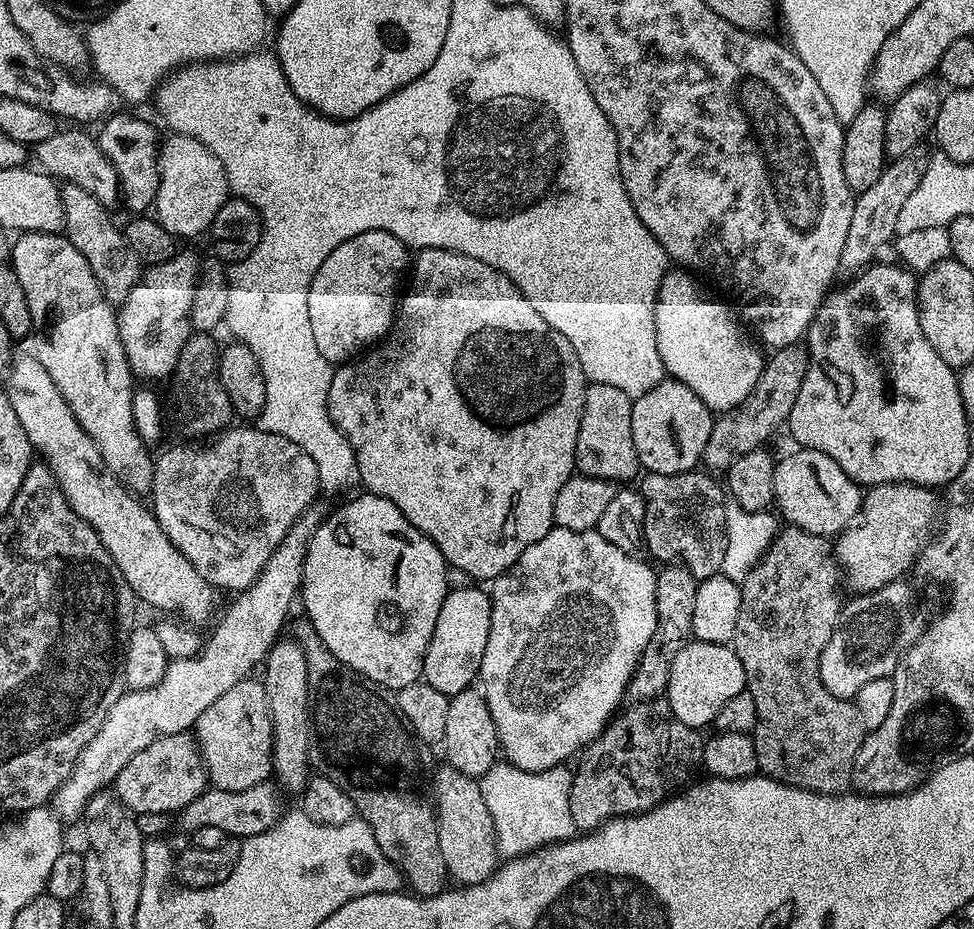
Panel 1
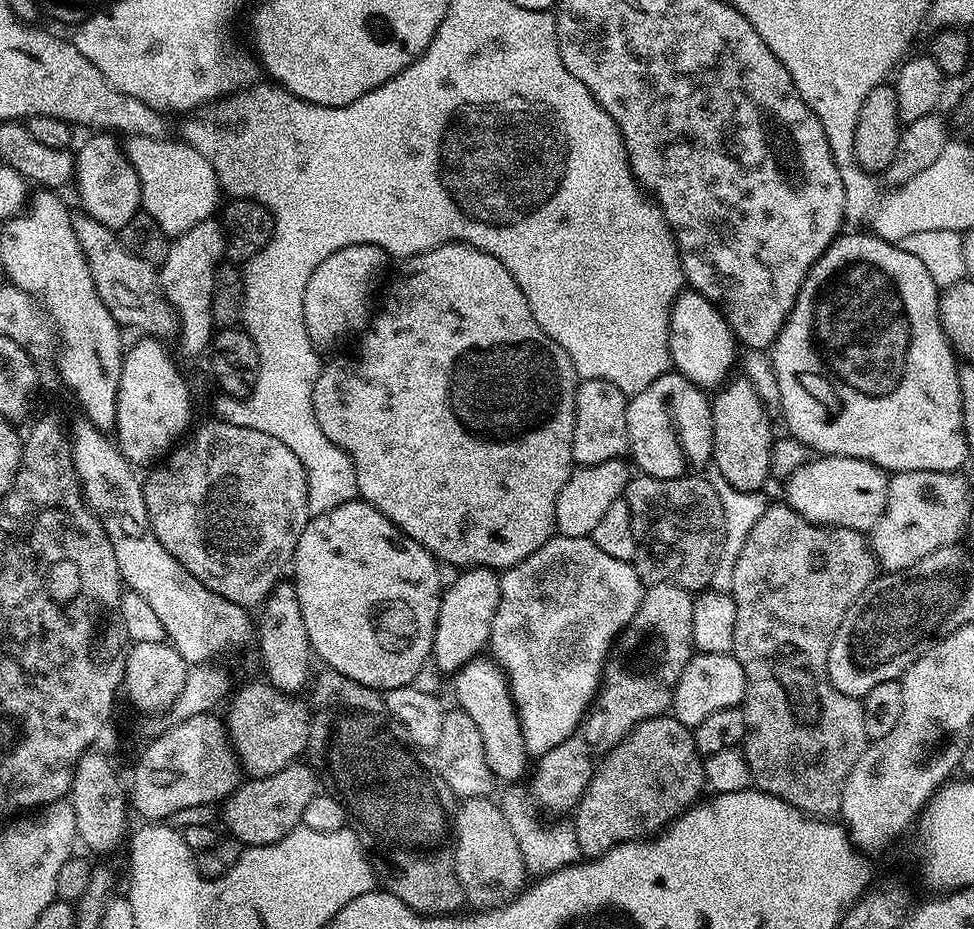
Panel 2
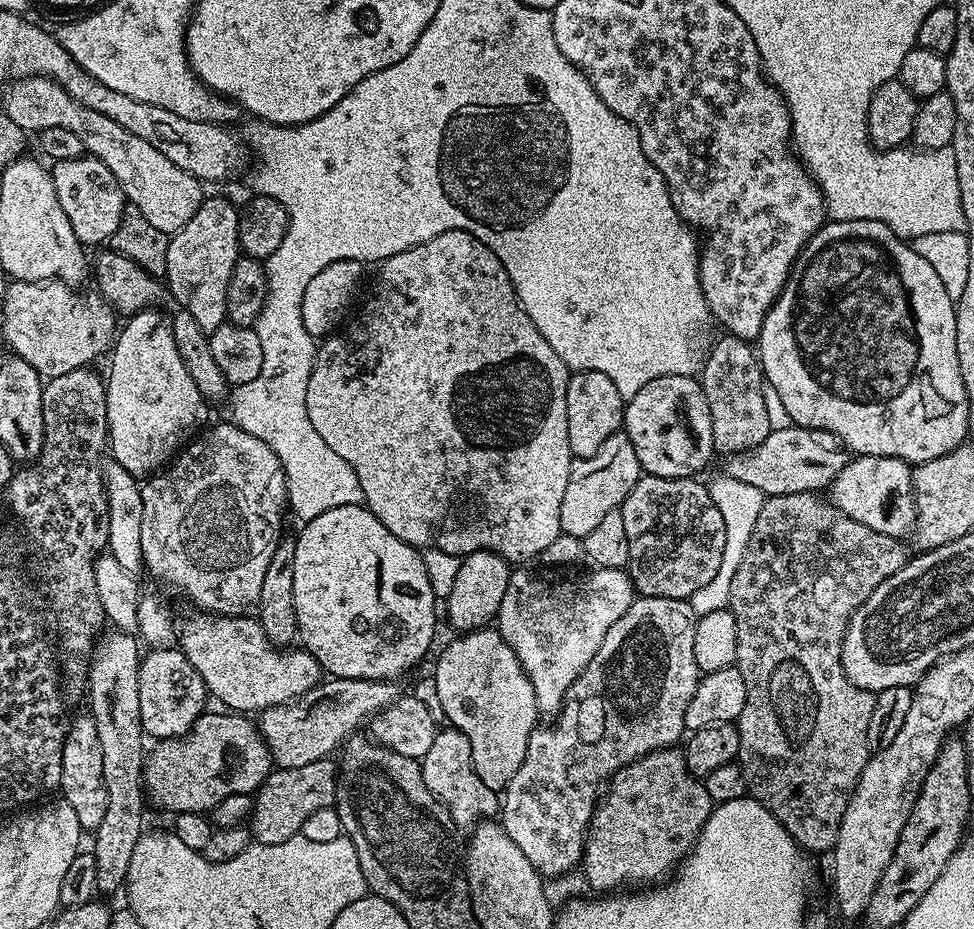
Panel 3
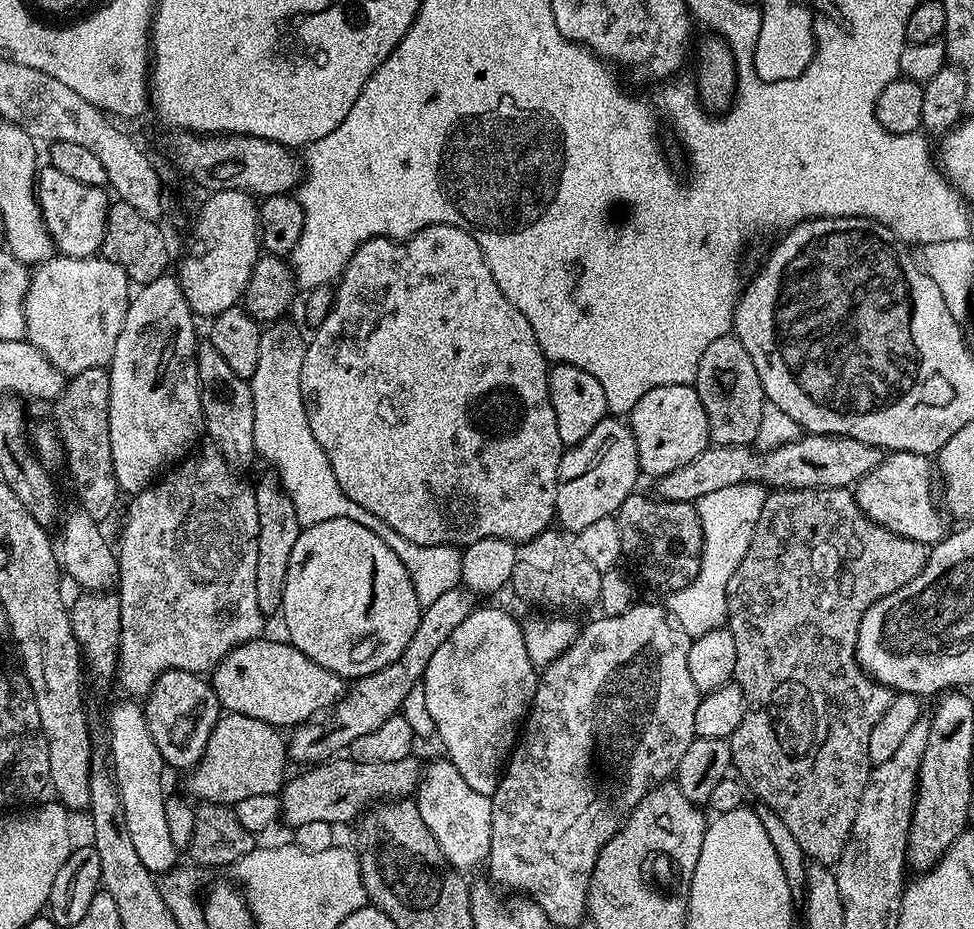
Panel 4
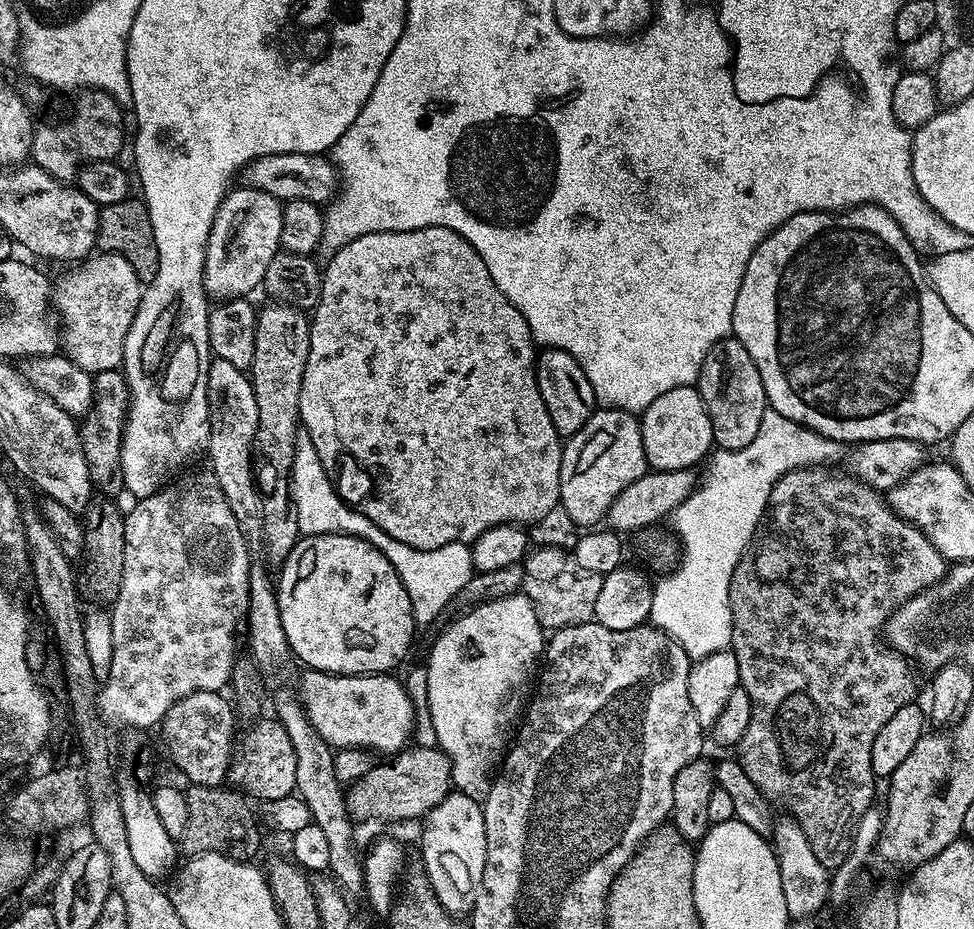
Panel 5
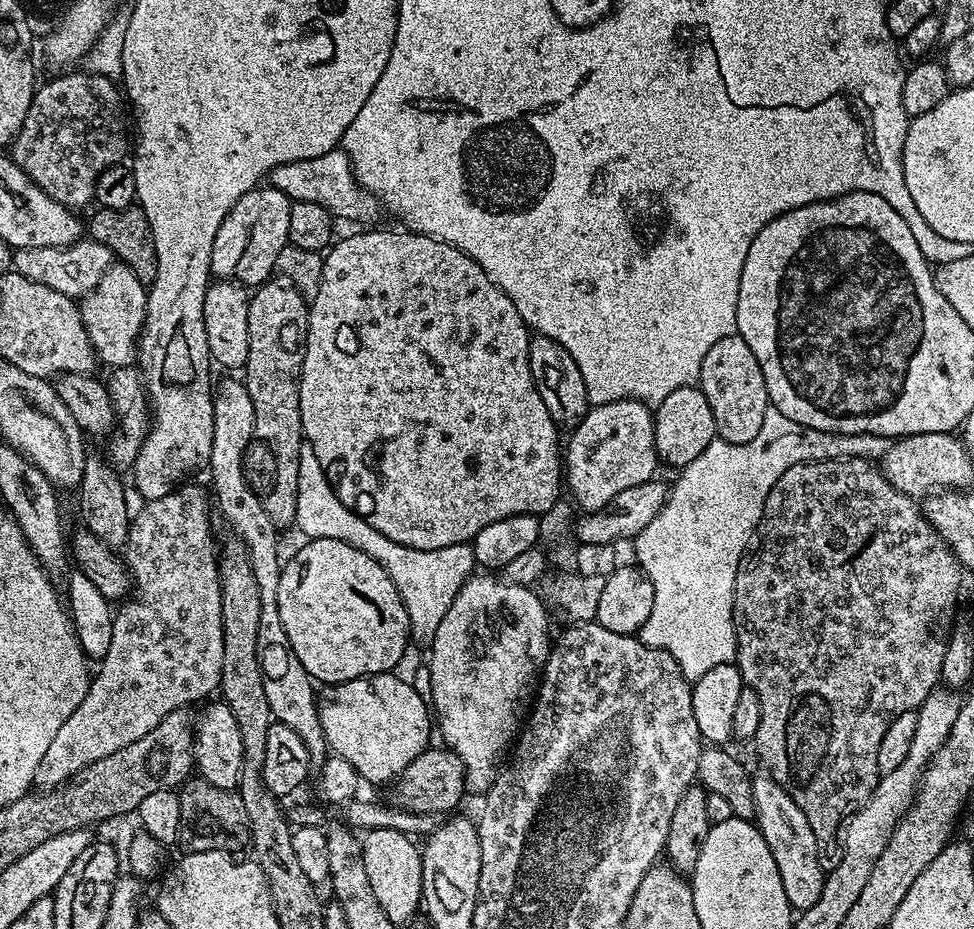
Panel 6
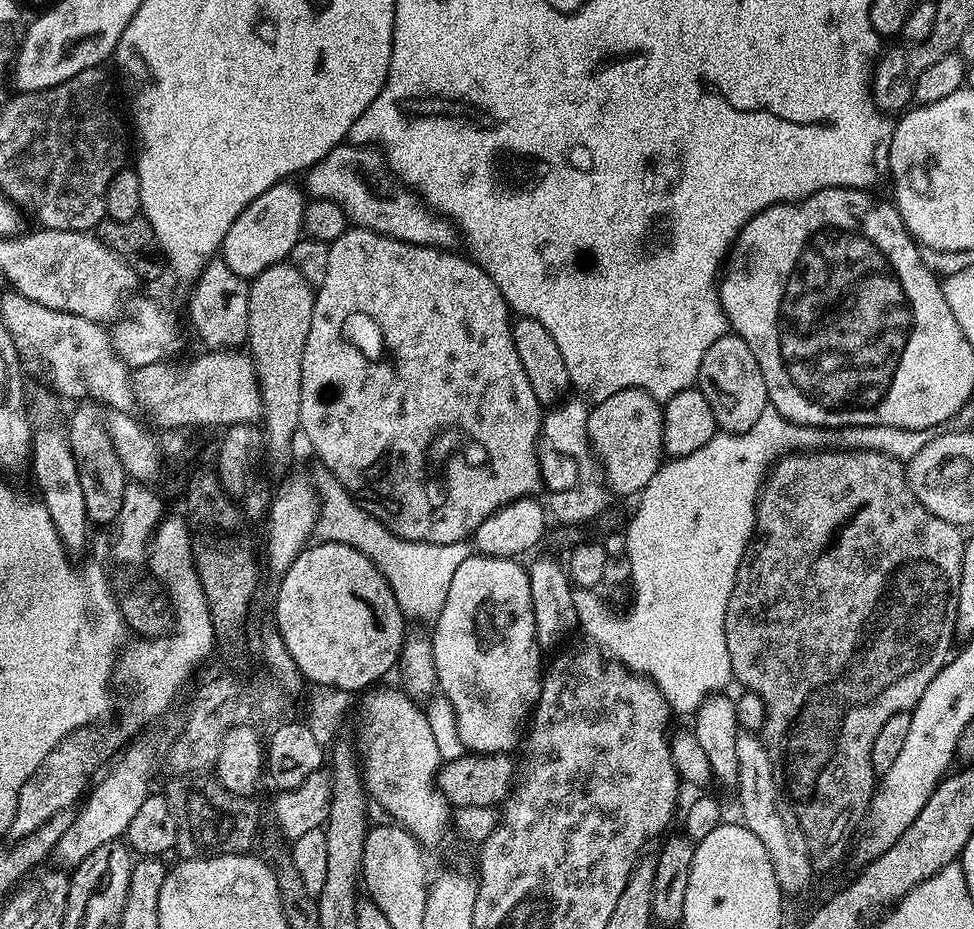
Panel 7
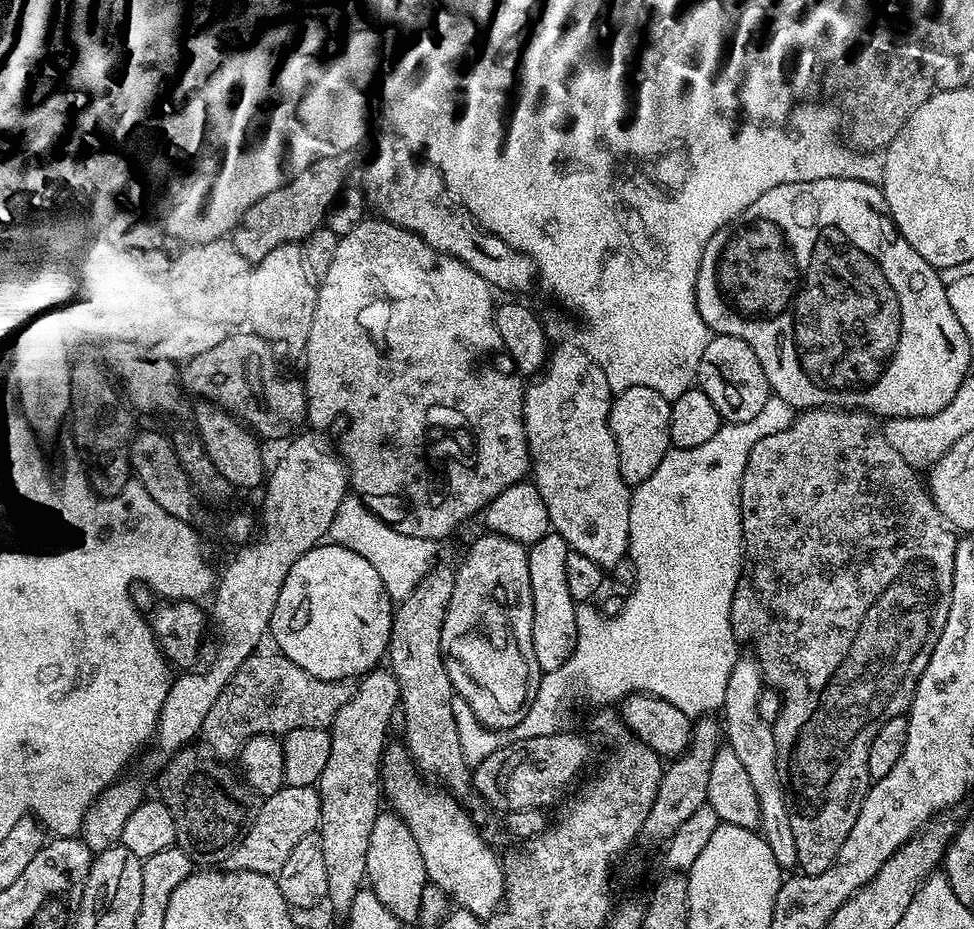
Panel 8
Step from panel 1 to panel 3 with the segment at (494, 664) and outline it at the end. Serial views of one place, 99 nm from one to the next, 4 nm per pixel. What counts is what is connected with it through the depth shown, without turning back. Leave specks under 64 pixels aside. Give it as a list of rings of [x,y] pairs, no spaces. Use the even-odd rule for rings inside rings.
[[[520,566],[508,577],[506,594],[494,627],[506,646],[514,650],[530,686],[534,686],[536,711],[549,718],[559,713],[570,686],[598,654],[606,630],[626,614],[634,599],[632,581],[622,568],[593,567],[581,576],[547,580]]]

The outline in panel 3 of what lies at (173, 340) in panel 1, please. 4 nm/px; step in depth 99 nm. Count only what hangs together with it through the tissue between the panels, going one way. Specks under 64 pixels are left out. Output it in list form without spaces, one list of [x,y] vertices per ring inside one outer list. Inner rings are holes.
[[[209,195],[198,206],[194,218],[182,230],[171,233],[168,242],[163,279],[171,299],[179,307],[190,310],[190,318],[209,334],[228,319],[226,290],[230,286],[230,274],[234,274],[234,266],[242,255],[238,242],[239,221],[237,205],[232,205],[224,196]]]

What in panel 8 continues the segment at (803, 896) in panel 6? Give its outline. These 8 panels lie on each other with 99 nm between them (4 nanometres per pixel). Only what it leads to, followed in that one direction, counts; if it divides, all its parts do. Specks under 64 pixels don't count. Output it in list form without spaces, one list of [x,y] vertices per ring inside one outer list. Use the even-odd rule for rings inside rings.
[[[748,654],[741,655],[730,670],[730,682],[726,682],[722,732],[726,737],[727,747],[732,748],[742,761],[746,775],[754,786],[754,794],[758,796],[760,835],[763,836],[766,846],[770,846],[770,854],[774,854],[774,862],[778,862],[780,869],[792,870],[797,867],[798,850],[794,847],[794,833],[790,831],[790,814],[788,804],[784,801],[784,785],[780,782],[772,725],[758,718],[758,694],[761,687],[760,667],[756,665],[755,659]]]

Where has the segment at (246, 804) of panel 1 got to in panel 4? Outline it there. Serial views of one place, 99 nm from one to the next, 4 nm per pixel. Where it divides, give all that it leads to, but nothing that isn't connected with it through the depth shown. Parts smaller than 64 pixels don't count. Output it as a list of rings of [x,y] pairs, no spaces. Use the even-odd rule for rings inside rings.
[[[410,755],[398,762],[360,764],[351,758],[333,758],[323,764],[305,767],[293,780],[292,777],[285,779],[284,787],[278,793],[283,823],[288,823],[292,830],[306,826],[306,822],[341,826],[381,802],[411,797],[419,789],[422,779],[422,764],[416,759],[415,755]]]

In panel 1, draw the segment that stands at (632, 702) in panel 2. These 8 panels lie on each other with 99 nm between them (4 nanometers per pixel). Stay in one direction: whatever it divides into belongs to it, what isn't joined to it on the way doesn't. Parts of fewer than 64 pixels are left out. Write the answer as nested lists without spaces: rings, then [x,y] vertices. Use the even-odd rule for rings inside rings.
[[[669,564],[657,571],[656,629],[628,683],[626,696],[629,701],[654,700],[667,693],[674,654],[678,654],[678,650],[682,650],[682,646],[688,643],[692,636],[697,583],[694,574],[690,574],[690,570],[682,564]]]

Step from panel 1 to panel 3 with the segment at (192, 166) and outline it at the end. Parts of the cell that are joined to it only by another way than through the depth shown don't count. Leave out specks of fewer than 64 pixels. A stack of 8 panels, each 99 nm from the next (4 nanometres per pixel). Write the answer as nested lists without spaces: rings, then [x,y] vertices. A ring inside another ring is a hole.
[[[27,76],[24,80],[9,83],[6,91],[8,93],[4,96],[2,110],[11,120],[18,122],[18,126],[22,126],[25,133],[39,134],[42,130],[54,130],[55,128],[70,130],[70,134],[75,134],[82,141],[87,155],[96,156],[102,162],[106,162],[110,174],[114,174],[114,178],[118,178],[122,186],[125,201],[139,210],[142,218],[147,218],[158,230],[169,234],[182,230],[182,226],[186,226],[186,222],[194,218],[198,206],[206,199],[205,185],[197,176],[182,170],[182,166],[174,166],[174,162],[170,162],[166,154],[154,150],[150,142],[145,142],[143,138],[130,134],[130,130],[118,126],[118,122],[106,118],[106,114],[98,114],[98,110],[90,110],[90,106],[82,106],[82,102],[66,94],[64,87],[57,84],[55,80],[48,80],[45,76]]]

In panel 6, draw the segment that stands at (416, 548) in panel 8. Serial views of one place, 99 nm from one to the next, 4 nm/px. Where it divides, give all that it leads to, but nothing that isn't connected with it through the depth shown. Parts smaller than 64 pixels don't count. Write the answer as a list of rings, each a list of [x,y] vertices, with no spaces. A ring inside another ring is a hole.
[[[307,442],[300,446],[300,465],[298,466],[298,510],[296,511],[297,529],[305,532],[308,540],[334,538],[338,542],[346,542],[374,558],[386,574],[390,574],[390,582],[398,590],[408,615],[408,634],[413,645],[424,650],[431,649],[434,634],[438,634],[438,626],[442,626],[442,618],[446,618],[446,610],[450,610],[450,602],[458,596],[458,590],[473,575],[477,567],[476,556],[472,552],[471,543],[442,546],[442,550],[414,550],[410,546],[402,546],[398,542],[390,542],[386,534],[378,534],[370,522],[343,504],[332,488],[332,483],[322,470],[322,462],[313,458],[312,448]]]

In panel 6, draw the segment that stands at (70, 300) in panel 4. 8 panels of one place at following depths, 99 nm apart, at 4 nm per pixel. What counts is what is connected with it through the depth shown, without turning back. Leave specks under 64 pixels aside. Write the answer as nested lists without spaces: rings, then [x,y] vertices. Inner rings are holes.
[[[113,262],[102,274],[100,284],[79,301],[82,322],[96,351],[99,363],[109,369],[129,367],[137,359],[140,332],[144,329],[144,315],[148,309],[146,285],[134,278],[134,270]]]

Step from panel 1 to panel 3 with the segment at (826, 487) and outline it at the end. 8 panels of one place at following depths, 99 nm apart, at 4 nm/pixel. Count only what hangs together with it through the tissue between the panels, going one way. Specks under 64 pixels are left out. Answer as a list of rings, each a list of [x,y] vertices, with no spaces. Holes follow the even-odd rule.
[[[856,456],[834,478],[830,486],[832,505],[842,514],[887,536],[904,538],[916,523],[916,503],[912,489],[912,468],[906,461],[889,456]]]

